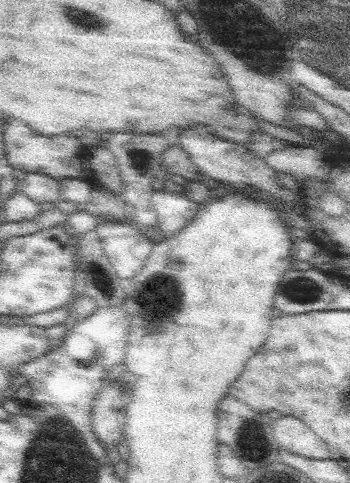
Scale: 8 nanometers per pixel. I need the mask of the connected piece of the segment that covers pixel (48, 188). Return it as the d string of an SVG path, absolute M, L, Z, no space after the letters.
M27 173L22 175L22 191L39 204L50 207L61 200L61 183L44 173Z

